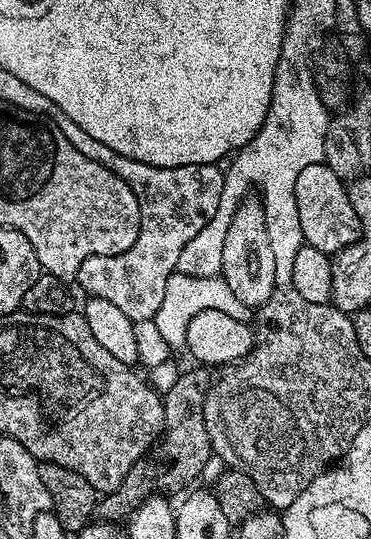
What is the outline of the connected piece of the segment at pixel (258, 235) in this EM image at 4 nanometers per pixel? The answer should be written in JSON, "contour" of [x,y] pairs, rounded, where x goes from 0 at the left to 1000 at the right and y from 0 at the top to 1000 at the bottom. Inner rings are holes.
{"contour":[[[668,365],[647,377],[617,410],[617,432],[606,432],[606,458],[596,468],[601,497],[596,514],[612,534],[658,571],[695,573],[747,536],[741,479],[725,447],[725,425],[714,414],[714,388],[695,367]]]}

